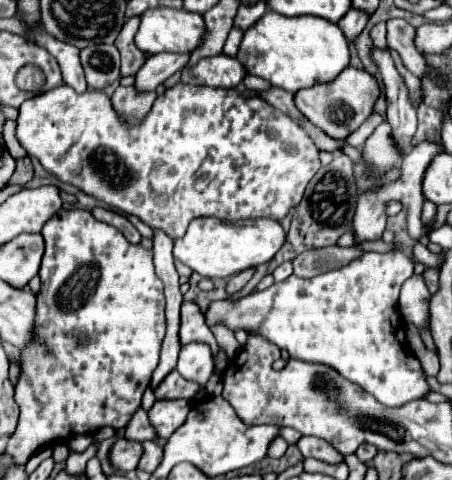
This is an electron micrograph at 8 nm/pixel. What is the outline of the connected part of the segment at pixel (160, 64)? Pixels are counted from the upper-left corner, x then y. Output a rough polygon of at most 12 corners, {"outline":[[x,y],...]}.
{"outline":[[158,53],[136,73],[136,89],[154,91],[190,53]]}

